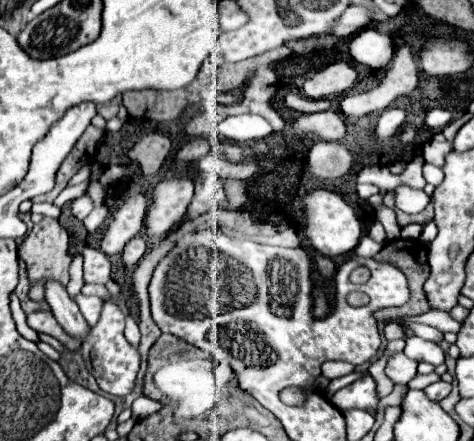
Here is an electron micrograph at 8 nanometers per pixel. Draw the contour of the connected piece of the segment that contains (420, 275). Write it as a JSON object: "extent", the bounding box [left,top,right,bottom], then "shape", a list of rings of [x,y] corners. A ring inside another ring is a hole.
{"extent":[374,240,428,320],"shape":[[[394,240],[384,246],[384,250],[376,256],[378,262],[388,262],[402,270],[408,280],[410,300],[400,308],[382,308],[374,312],[376,320],[388,320],[398,316],[416,316],[428,312],[428,302],[424,300],[422,284],[428,278],[428,260],[426,260],[426,246],[416,240]]]}

